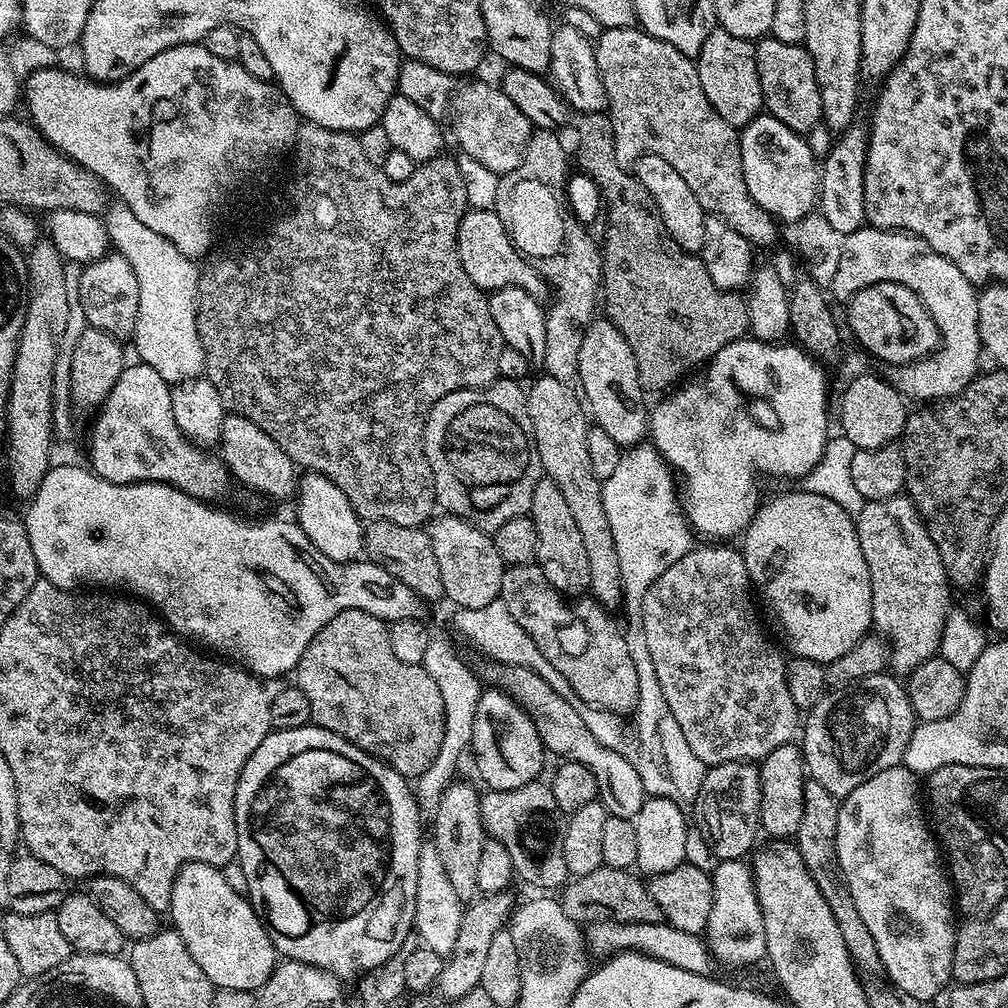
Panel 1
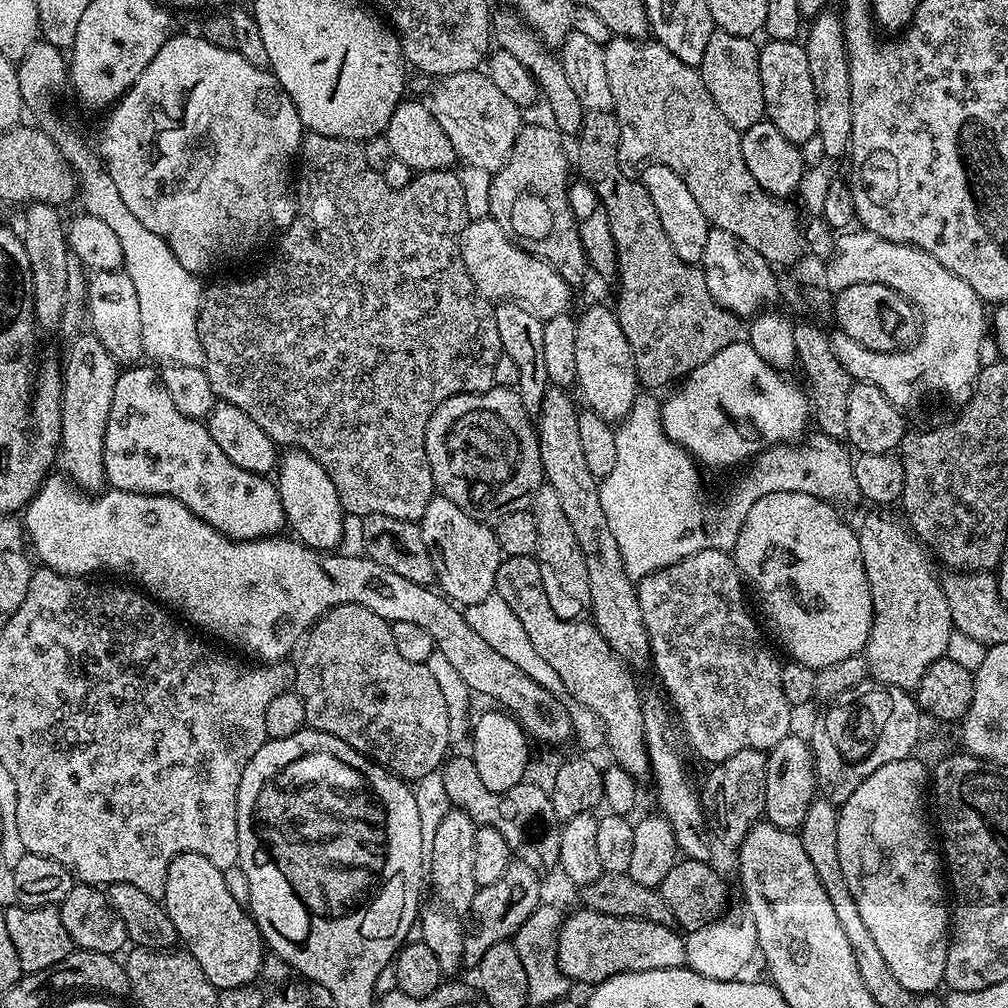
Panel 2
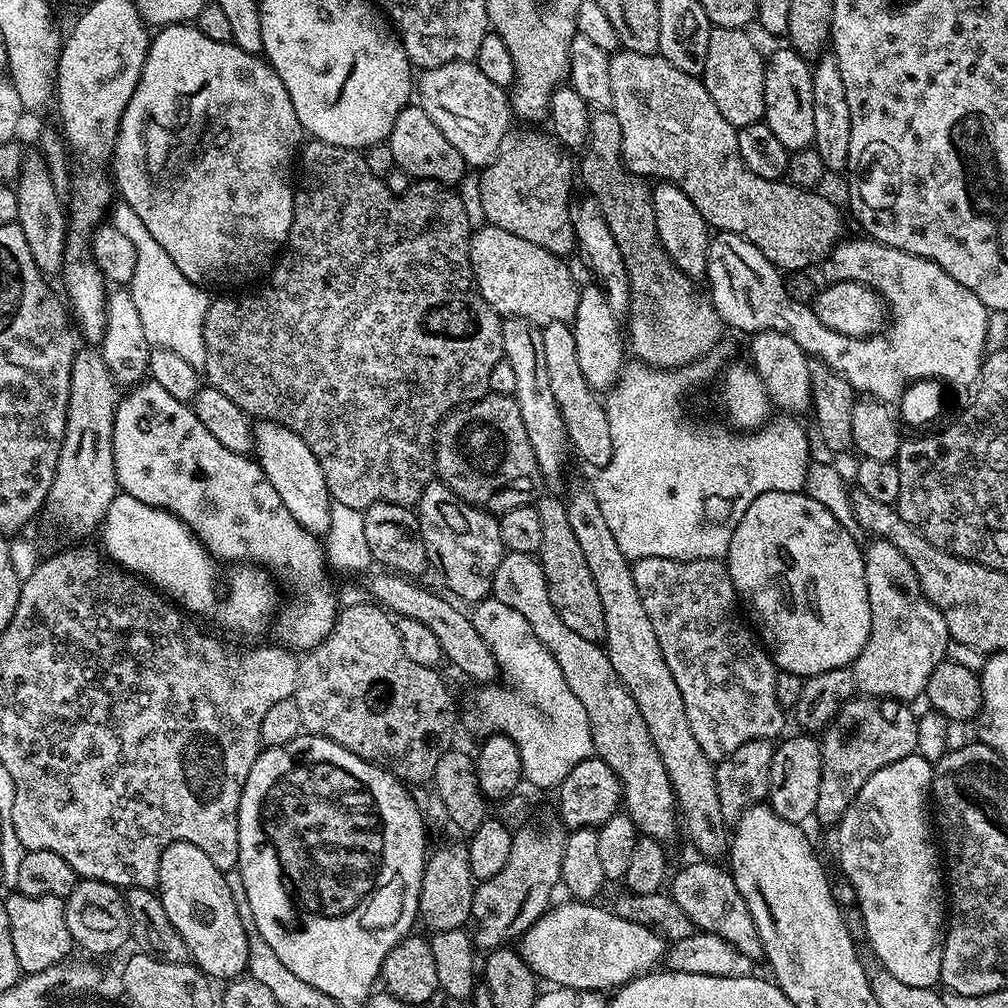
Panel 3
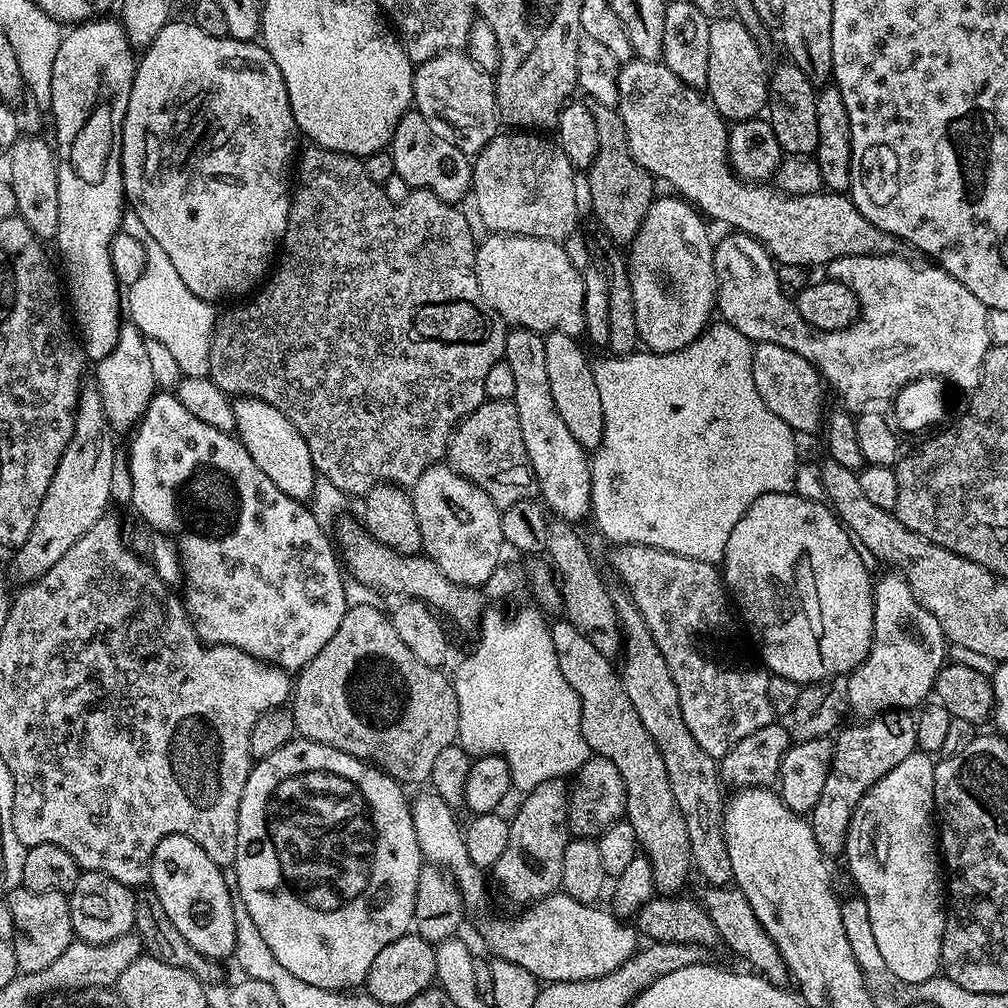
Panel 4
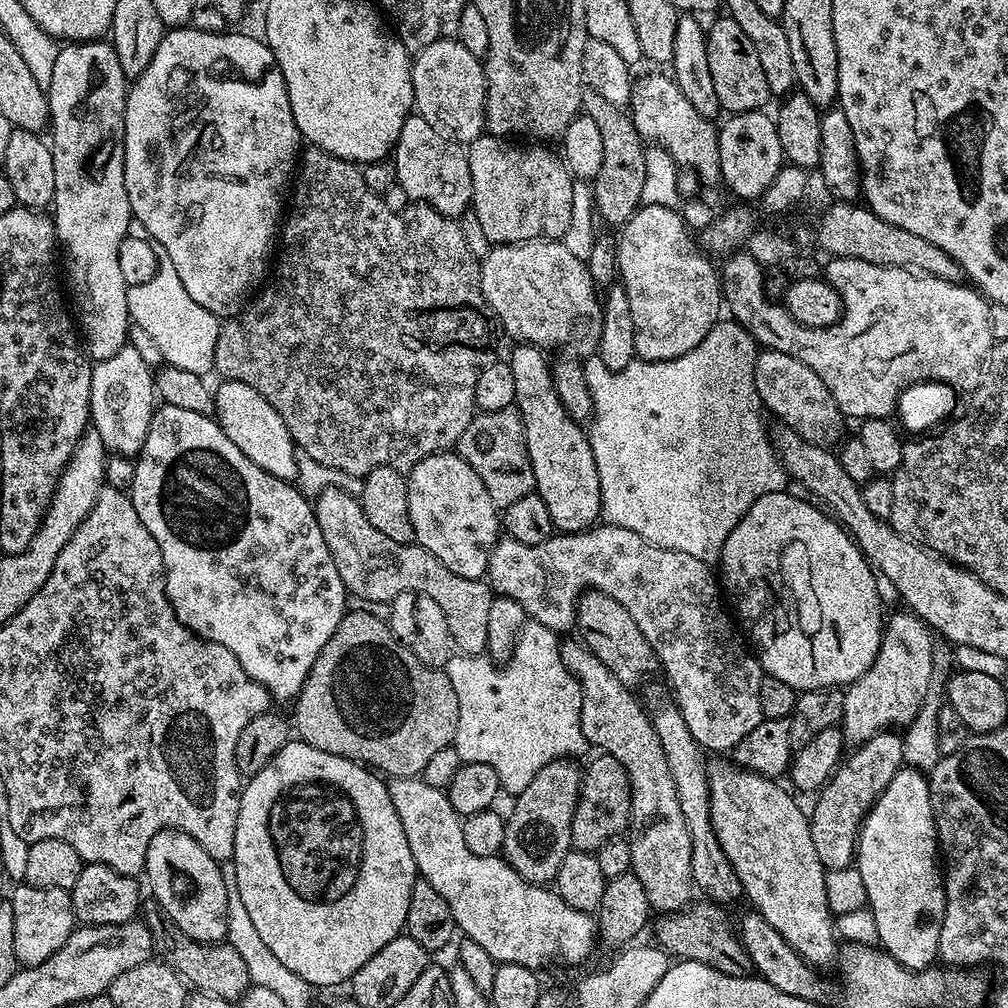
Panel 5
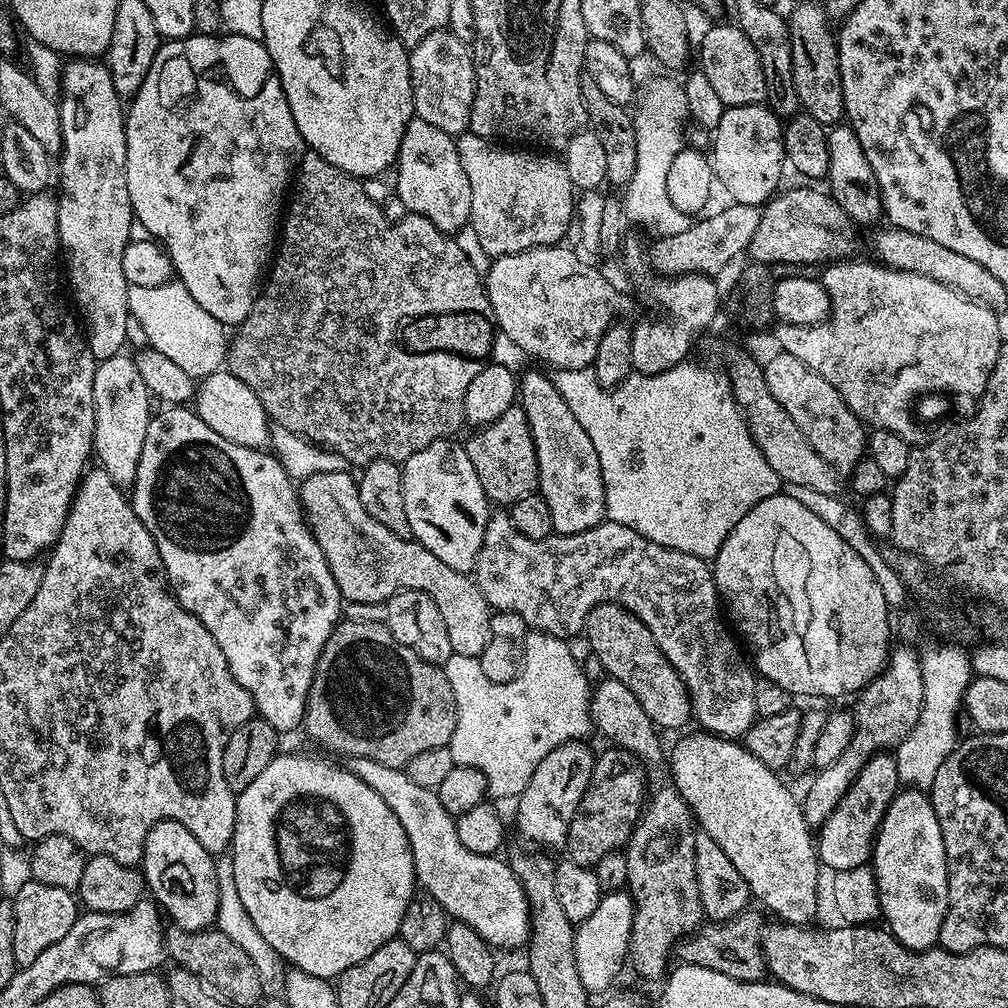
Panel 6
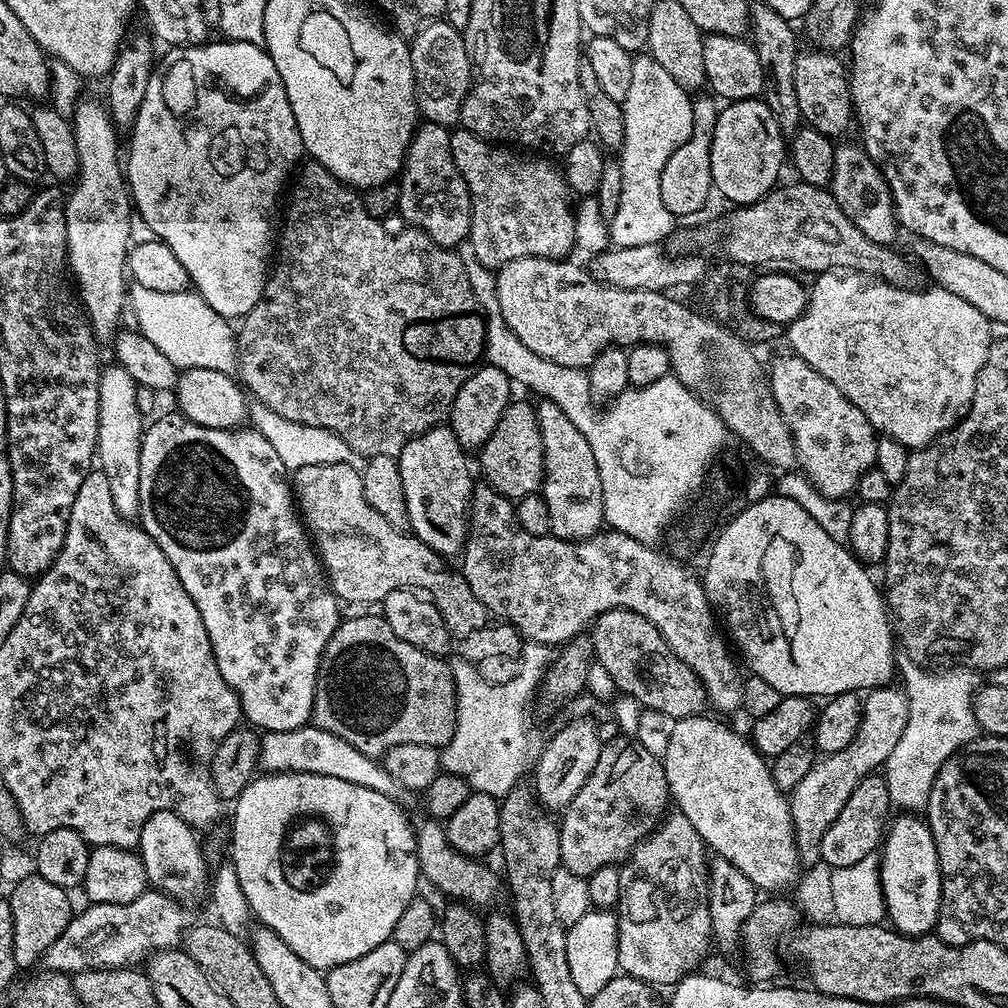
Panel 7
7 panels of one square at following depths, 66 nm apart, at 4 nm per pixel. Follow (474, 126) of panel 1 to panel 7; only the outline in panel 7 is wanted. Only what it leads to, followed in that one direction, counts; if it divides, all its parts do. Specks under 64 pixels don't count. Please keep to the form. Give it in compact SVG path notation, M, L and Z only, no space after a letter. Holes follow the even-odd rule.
M437 18L411 37L412 69L416 83L416 107L427 123L452 126L459 121L460 107L472 84L472 63L464 45L464 33Z

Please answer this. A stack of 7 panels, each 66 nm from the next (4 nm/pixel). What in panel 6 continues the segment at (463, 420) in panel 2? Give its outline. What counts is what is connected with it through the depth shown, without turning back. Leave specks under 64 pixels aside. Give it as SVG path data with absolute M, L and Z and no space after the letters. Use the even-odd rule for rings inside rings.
M519 406L506 410L502 418L473 432L476 433L466 440L470 462L474 462L474 470L478 470L478 482L482 482L482 490L493 505L511 506L518 502L518 498L526 498L537 491L540 479L534 438L530 422L526 422L526 414Z

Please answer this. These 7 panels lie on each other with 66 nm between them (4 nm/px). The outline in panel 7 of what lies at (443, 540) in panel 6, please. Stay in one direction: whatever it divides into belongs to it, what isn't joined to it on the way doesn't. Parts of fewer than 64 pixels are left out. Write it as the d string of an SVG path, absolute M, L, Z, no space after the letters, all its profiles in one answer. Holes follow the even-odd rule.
M437 426L408 440L400 451L402 490L406 490L406 510L411 535L417 536L439 556L452 558L463 549L468 538L472 472L468 469L469 453L460 445L451 427Z

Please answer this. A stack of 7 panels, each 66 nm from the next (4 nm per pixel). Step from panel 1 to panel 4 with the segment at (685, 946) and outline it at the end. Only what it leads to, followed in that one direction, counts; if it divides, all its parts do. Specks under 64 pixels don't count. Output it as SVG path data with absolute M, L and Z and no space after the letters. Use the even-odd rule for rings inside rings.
M557 890L551 896L537 900L523 909L524 912L517 920L492 920L484 928L484 940L493 953L493 957L515 962L530 970L541 982L574 982L575 980L589 980L602 978L618 966L622 966L638 951L638 932L635 927L627 928L623 919L617 918L611 911L603 912L600 906L583 904L574 898L565 896L563 891Z

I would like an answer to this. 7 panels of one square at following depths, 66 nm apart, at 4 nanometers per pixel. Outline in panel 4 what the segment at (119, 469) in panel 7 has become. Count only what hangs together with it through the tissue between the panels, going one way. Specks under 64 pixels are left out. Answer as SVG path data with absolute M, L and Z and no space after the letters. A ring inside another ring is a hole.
M131 322L121 323L118 342L106 358L95 361L96 380L95 387L100 389L102 406L106 410L108 425L117 433L127 433L135 429L140 422L140 415L150 406L152 397L158 389L154 382L154 373L146 354L146 342L138 326Z

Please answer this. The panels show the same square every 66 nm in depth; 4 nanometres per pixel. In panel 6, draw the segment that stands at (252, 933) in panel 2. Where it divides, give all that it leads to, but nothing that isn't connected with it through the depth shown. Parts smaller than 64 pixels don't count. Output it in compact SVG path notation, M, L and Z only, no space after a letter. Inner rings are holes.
M173 820L158 822L146 834L142 871L144 883L151 899L162 909L163 915L182 930L202 932L211 929L216 922L219 904L218 878L215 877L216 861L182 826Z

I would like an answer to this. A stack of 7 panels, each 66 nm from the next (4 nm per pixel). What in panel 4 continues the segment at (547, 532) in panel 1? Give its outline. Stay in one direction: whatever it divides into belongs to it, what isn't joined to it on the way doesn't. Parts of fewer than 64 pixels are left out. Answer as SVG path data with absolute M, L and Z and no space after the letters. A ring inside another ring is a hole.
M555 518L549 519L548 525L550 534L546 556L552 559L551 567L558 573L562 612L568 615L569 622L584 635L583 639L590 646L594 646L594 650L598 650L598 654L619 657L622 652L622 625L616 618L613 593L604 589L604 580L596 573L583 538L576 533L577 525Z

